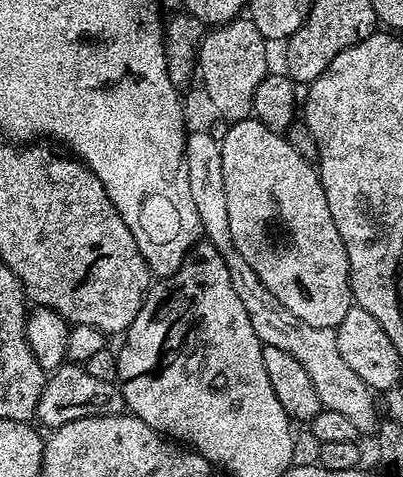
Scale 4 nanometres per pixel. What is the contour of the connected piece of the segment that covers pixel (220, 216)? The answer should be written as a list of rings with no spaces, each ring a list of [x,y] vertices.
[[[205,131],[203,133],[190,132],[185,143],[185,162],[187,163],[187,183],[191,183],[191,199],[195,203],[195,211],[201,220],[202,234],[207,238],[208,244],[215,246],[219,255],[223,255],[223,263],[227,263],[229,268],[231,287],[235,287],[235,295],[239,295],[243,307],[247,307],[247,315],[251,315],[251,327],[260,330],[262,326],[264,329],[263,324],[265,324],[264,332],[266,334],[268,334],[267,332],[277,333],[281,329],[280,344],[287,347],[291,356],[299,359],[303,371],[307,371],[307,375],[311,375],[311,383],[315,383],[315,391],[319,395],[322,406],[331,411],[339,411],[339,415],[351,419],[351,423],[355,423],[358,434],[372,434],[379,424],[377,405],[373,402],[374,390],[370,389],[367,383],[363,383],[363,379],[359,379],[359,375],[355,375],[355,371],[351,371],[347,359],[343,359],[343,355],[339,355],[339,343],[336,336],[324,329],[311,329],[303,322],[294,320],[291,311],[287,311],[283,307],[283,303],[279,303],[279,299],[275,299],[275,295],[271,295],[271,291],[267,291],[267,287],[259,279],[259,275],[255,275],[255,271],[251,271],[251,267],[247,267],[247,259],[243,259],[243,255],[239,255],[239,251],[231,239],[231,222],[227,220],[227,191],[223,187],[223,155],[221,154],[220,140],[211,137]]]

